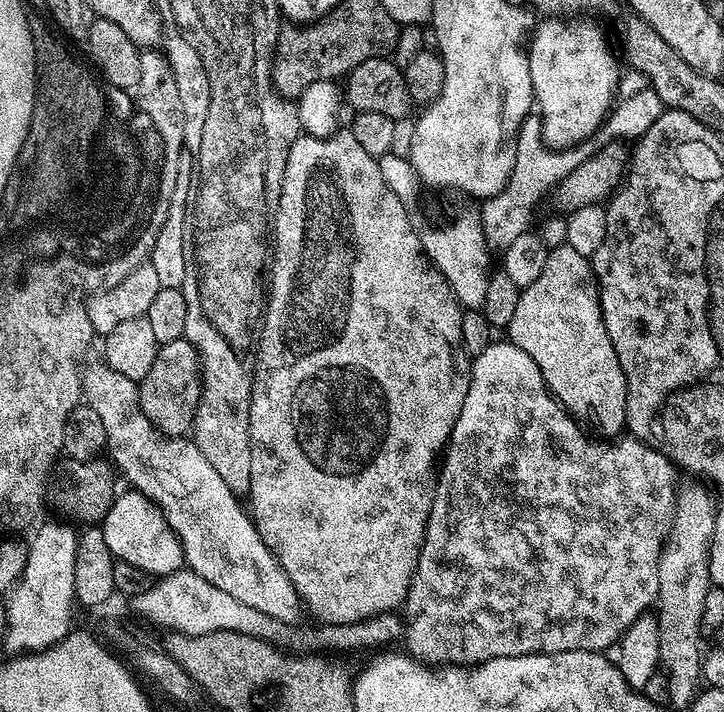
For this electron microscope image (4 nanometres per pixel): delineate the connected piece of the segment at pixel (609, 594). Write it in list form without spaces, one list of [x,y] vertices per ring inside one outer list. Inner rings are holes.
[[[510,342],[503,343],[486,345],[471,361],[470,390],[466,390],[462,414],[458,414],[458,422],[454,422],[448,447],[442,453],[434,502],[428,524],[424,527],[424,544],[420,547],[416,573],[412,575],[412,584],[408,588],[406,652],[413,660],[428,666],[477,666],[494,658],[539,652],[604,652],[612,643],[613,647],[627,628],[656,603],[660,549],[671,527],[672,509],[678,490],[678,474],[672,461],[631,434],[609,440],[593,438],[548,391],[538,362],[534,362],[526,350],[518,350],[518,346]]]

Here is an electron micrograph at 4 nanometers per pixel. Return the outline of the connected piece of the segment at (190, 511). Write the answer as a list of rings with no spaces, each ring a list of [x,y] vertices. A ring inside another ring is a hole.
[[[99,362],[93,368],[83,369],[82,396],[96,411],[98,418],[102,418],[102,427],[106,430],[106,452],[117,473],[123,479],[125,476],[132,483],[129,485],[135,491],[146,494],[164,511],[164,516],[180,539],[185,565],[202,578],[206,578],[206,582],[218,586],[218,590],[230,594],[230,598],[238,598],[238,602],[243,602],[246,606],[254,606],[254,610],[262,610],[262,614],[270,614],[287,624],[297,623],[298,597],[294,586],[286,578],[282,566],[274,558],[266,542],[262,542],[256,525],[252,522],[249,509],[245,505],[244,508],[240,505],[243,504],[241,497],[232,493],[230,486],[226,486],[226,482],[222,482],[218,470],[214,470],[214,466],[206,462],[195,440],[169,438],[157,432],[150,418],[144,416],[137,381],[120,374],[118,370],[108,367],[104,362]]]

